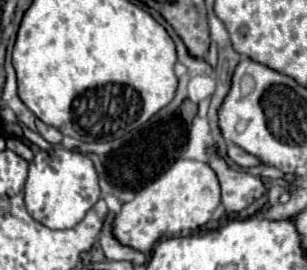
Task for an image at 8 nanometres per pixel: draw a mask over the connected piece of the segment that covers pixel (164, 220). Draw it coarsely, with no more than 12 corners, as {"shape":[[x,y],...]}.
{"shape":[[176,160],[124,202],[112,236],[142,254],[220,204],[206,162]]}

